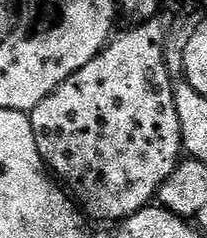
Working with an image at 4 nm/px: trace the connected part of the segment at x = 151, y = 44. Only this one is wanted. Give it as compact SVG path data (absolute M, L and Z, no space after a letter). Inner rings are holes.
M158 19L150 20L127 30L131 32L124 36L116 35L93 62L61 82L57 90L29 113L44 164L62 181L76 205L92 221L122 222L148 207L158 197L159 187L181 163L181 126L175 109L173 78L165 66L165 28L159 23Z

